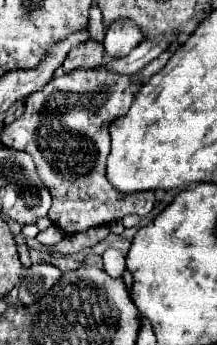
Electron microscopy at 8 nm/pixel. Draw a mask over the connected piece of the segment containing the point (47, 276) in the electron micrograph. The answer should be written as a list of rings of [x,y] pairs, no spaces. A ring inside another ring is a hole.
[[[33,264],[31,268],[23,270],[19,282],[19,302],[23,306],[35,304],[47,290],[51,290],[61,278],[61,270],[53,264]]]

